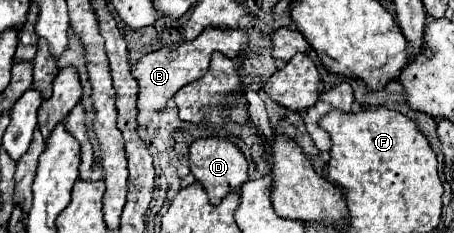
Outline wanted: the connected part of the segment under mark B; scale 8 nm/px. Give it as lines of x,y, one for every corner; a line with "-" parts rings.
209,26
191,42
183,42
179,46
165,46
157,52
151,52
151,54
143,56
137,62
137,66
133,68
133,76
139,82
139,124
147,124
149,116
153,112
163,110
167,100
173,98
173,94
181,86
203,78
207,74
209,60
211,60
213,52
221,52
227,58
245,58
247,50
249,50
247,30
243,30
243,28
227,30
227,28

